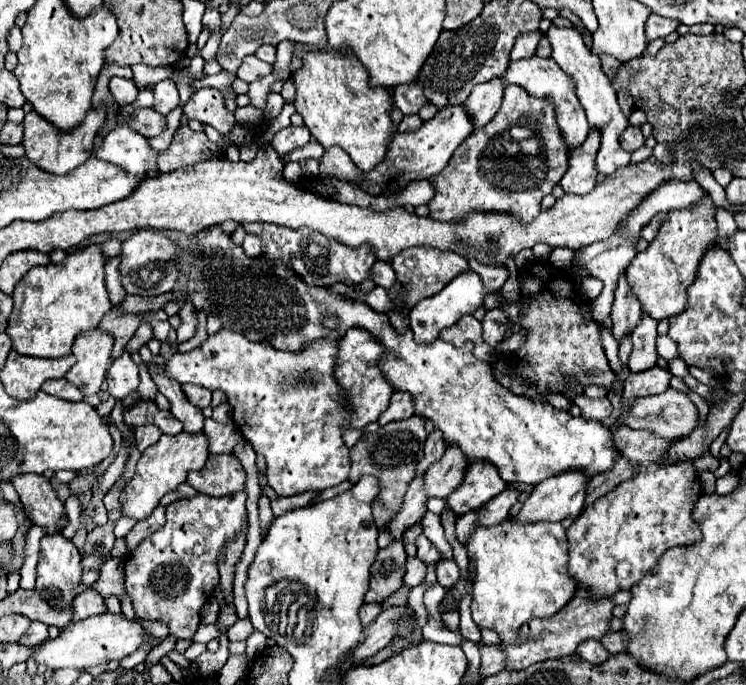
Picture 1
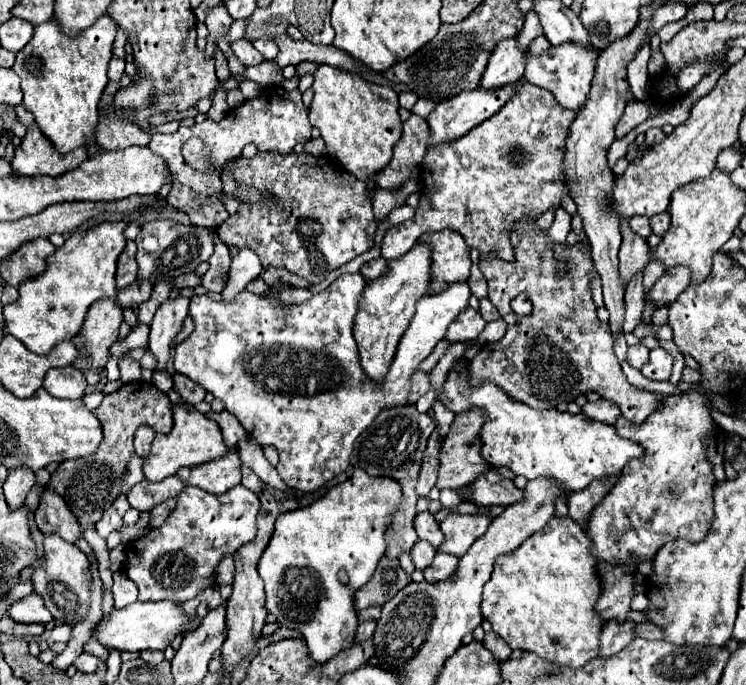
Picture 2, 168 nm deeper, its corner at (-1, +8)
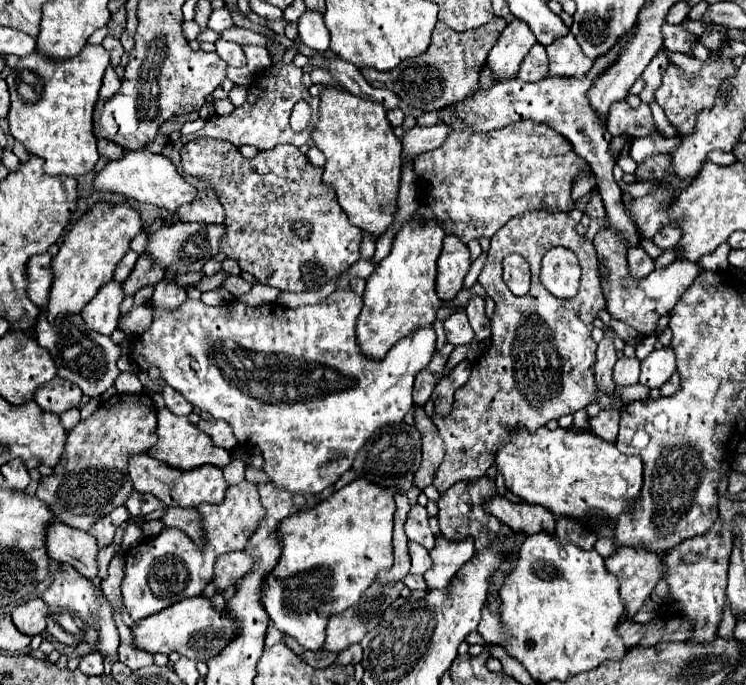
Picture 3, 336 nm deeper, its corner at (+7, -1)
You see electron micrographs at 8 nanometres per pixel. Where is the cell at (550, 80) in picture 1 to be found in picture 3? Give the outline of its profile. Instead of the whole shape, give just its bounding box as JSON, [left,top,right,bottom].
[546,33,594,79]

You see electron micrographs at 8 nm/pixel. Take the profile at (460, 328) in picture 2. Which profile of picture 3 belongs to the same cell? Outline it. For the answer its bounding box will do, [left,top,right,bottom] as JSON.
[444,311,476,345]

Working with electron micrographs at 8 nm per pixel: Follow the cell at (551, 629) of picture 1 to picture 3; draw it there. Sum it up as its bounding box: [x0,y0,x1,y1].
[606,547,662,617]

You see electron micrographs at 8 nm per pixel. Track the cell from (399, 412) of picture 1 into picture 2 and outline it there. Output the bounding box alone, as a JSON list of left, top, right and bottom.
[408,370,430,404]

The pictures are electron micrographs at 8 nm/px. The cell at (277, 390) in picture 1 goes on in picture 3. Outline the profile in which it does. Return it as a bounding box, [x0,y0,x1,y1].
[132,289,436,493]

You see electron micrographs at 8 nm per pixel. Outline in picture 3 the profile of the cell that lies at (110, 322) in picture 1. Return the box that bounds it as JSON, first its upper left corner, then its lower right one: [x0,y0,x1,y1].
[124,255,164,297]

